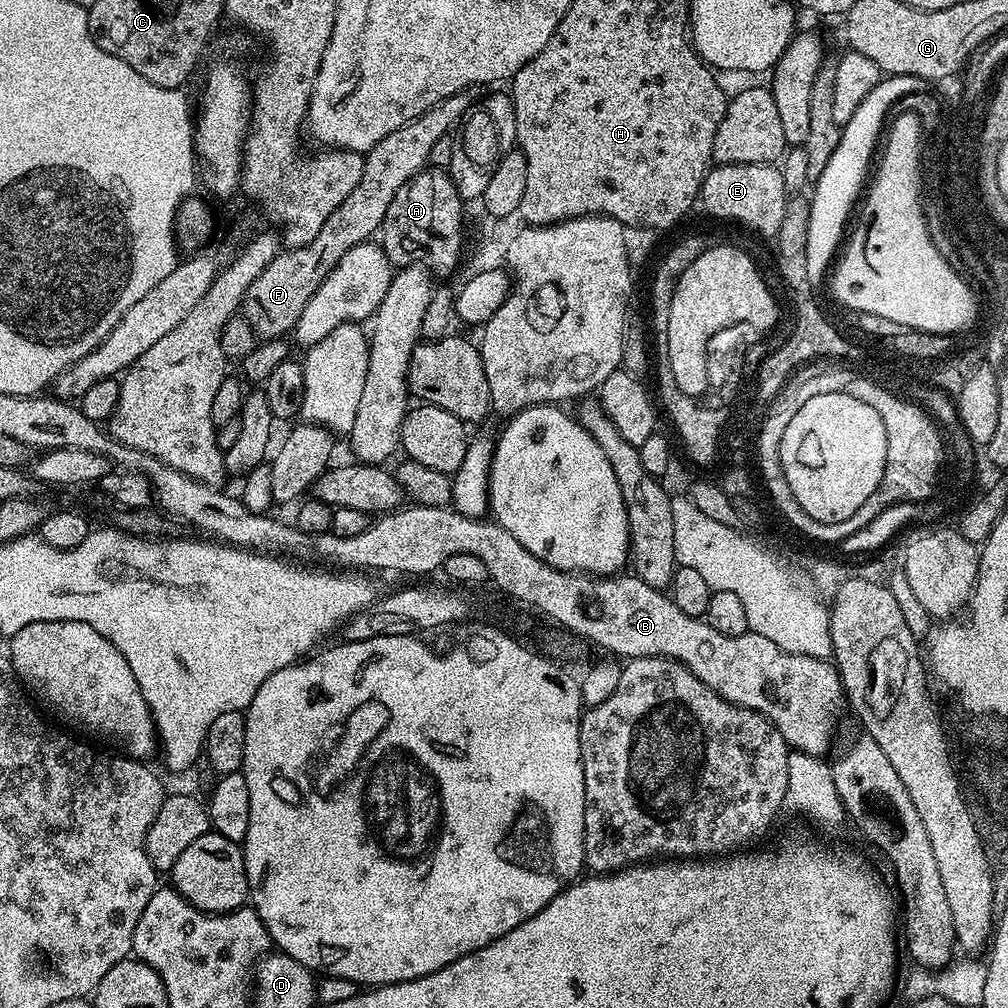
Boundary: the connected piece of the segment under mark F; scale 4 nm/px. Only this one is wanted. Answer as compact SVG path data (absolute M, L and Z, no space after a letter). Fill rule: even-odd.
M459 92L435 104L418 118L414 118L406 126L394 130L394 134L386 134L382 142L378 142L368 152L363 153L362 179L358 186L346 194L346 202L326 218L326 226L318 230L318 238L306 242L306 246L298 246L282 250L250 282L250 290L246 290L242 314L260 338L284 338L293 331L302 310L311 296L327 278L339 260L348 250L364 241L371 241L384 225L386 210L390 202L394 202L394 194L417 172L429 163L429 156L434 142L445 139L448 131L457 127L458 121L468 113L474 100L468 92Z

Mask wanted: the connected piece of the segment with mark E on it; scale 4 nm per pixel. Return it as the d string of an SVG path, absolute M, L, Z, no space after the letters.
M775 163L770 164L721 164L713 167L700 187L699 203L712 216L720 220L733 220L753 228L760 236L781 235L784 211L788 208L789 193L782 182L782 174Z

